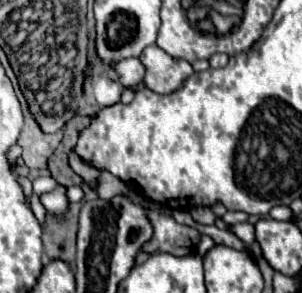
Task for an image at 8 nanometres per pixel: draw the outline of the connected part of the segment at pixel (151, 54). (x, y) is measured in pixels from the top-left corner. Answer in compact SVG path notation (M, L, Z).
M150 45L140 53L140 61L146 69L144 83L156 93L172 93L184 85L184 81L194 73L192 65L184 59L172 59L164 55L160 47Z

